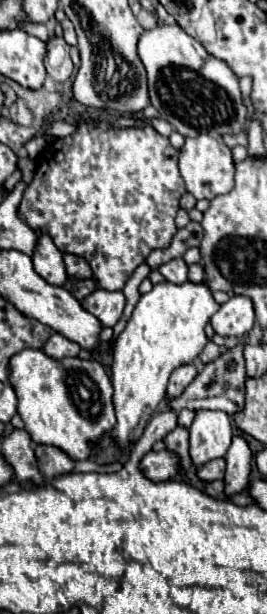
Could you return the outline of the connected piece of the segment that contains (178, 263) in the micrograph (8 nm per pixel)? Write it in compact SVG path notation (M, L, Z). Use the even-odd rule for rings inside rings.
M182 258L178 260L170 260L166 264L162 264L158 268L162 272L162 276L168 280L168 282L174 282L174 284L182 284L188 280L188 266Z

